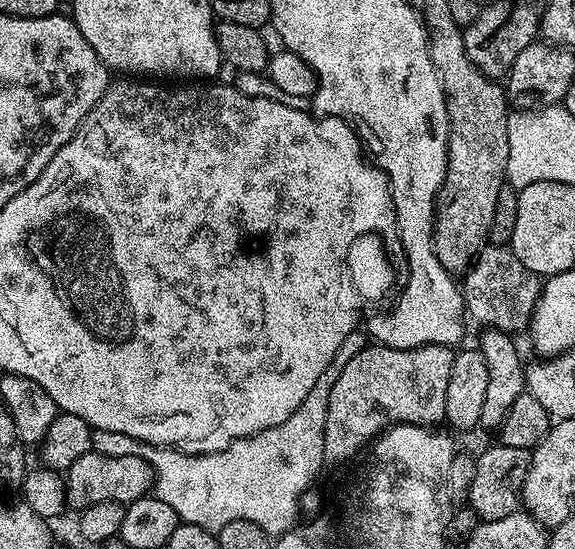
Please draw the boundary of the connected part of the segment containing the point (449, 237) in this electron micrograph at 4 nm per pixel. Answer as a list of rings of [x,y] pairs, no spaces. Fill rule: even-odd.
[[[445,24],[441,28],[440,46],[431,47],[431,58],[431,65],[448,100],[449,127],[448,167],[444,186],[436,200],[430,245],[449,276],[463,276],[488,242],[494,204],[498,204],[498,192],[506,184],[510,156],[510,102],[505,87],[488,78],[468,60],[463,37],[451,25]]]

